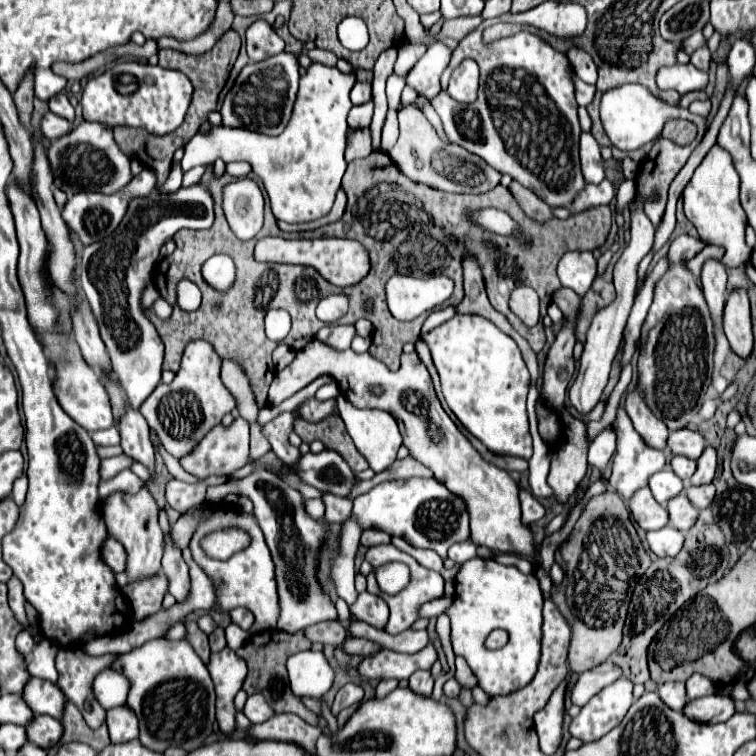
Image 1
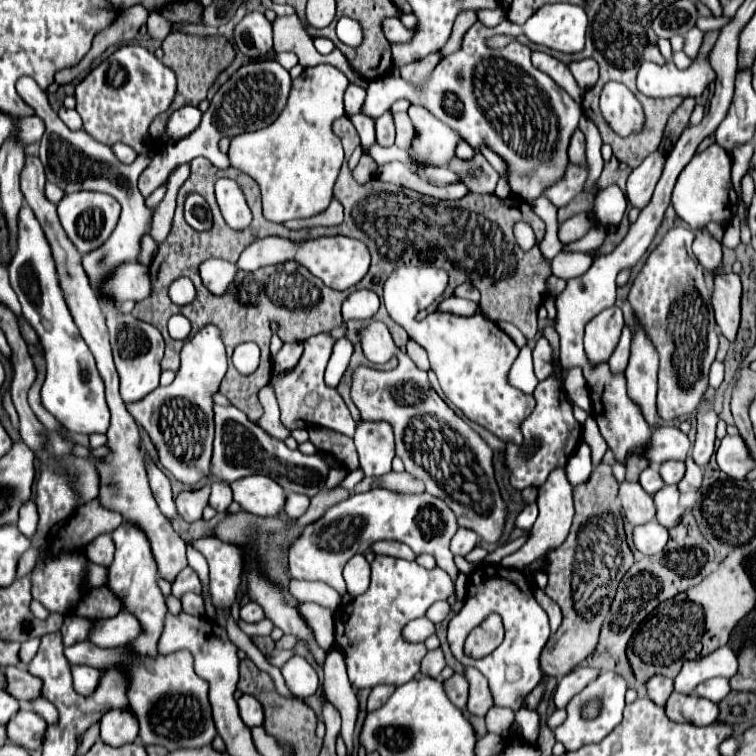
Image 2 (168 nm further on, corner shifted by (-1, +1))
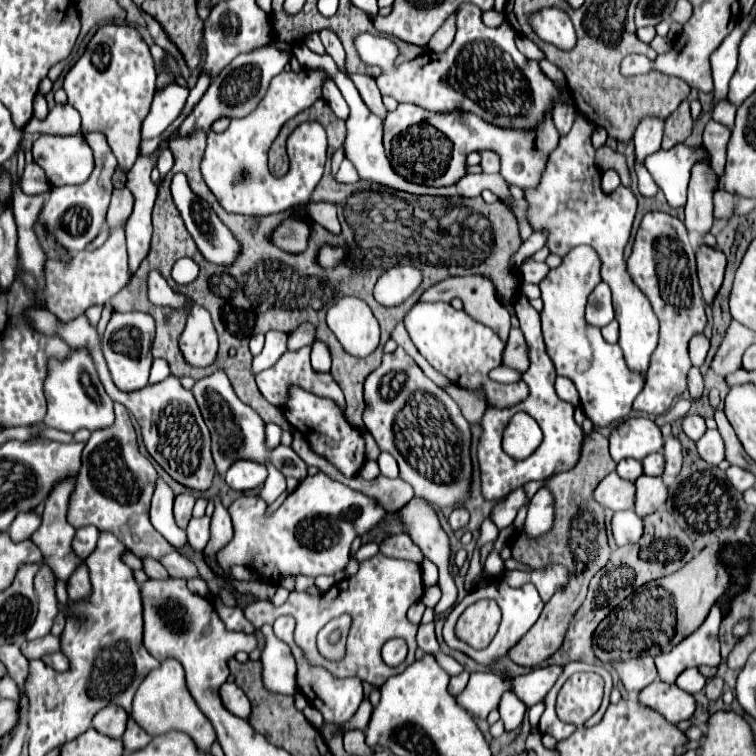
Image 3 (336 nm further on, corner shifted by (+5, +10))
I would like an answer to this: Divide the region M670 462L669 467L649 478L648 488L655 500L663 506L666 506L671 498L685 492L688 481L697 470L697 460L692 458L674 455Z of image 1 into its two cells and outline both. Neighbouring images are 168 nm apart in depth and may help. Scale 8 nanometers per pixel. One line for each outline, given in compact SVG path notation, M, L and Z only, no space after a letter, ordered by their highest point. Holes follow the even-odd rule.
M674 455L670 462L671 464L668 468L673 469L673 472L675 472L681 480L684 480L686 484L697 470L697 460L693 460L692 458Z
M666 468L656 474L653 474L652 478L649 478L649 485L652 492L652 496L655 500L666 506L670 502L671 498L675 498L678 494L685 492L687 484L684 480L681 480L673 469Z

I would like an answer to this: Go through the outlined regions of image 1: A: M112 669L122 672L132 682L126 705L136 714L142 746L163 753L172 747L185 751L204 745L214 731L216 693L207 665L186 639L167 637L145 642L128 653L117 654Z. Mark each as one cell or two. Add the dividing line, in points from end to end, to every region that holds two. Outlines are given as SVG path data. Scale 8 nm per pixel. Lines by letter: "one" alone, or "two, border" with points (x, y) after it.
A: one

